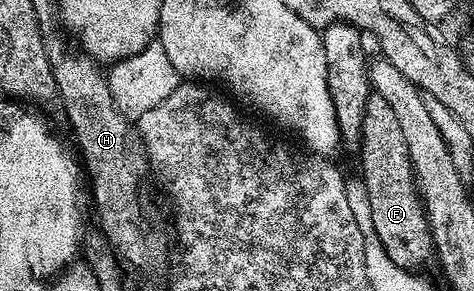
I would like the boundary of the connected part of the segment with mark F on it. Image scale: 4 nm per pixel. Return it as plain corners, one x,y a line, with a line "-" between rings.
371,93
364,104
362,139
358,142
356,153
362,161
360,181
368,192
374,237
380,240
384,252
388,252
388,260
392,260
392,264
405,270
421,271
421,266
428,265
435,257
430,222
414,181
404,131
400,129
392,104
376,93

